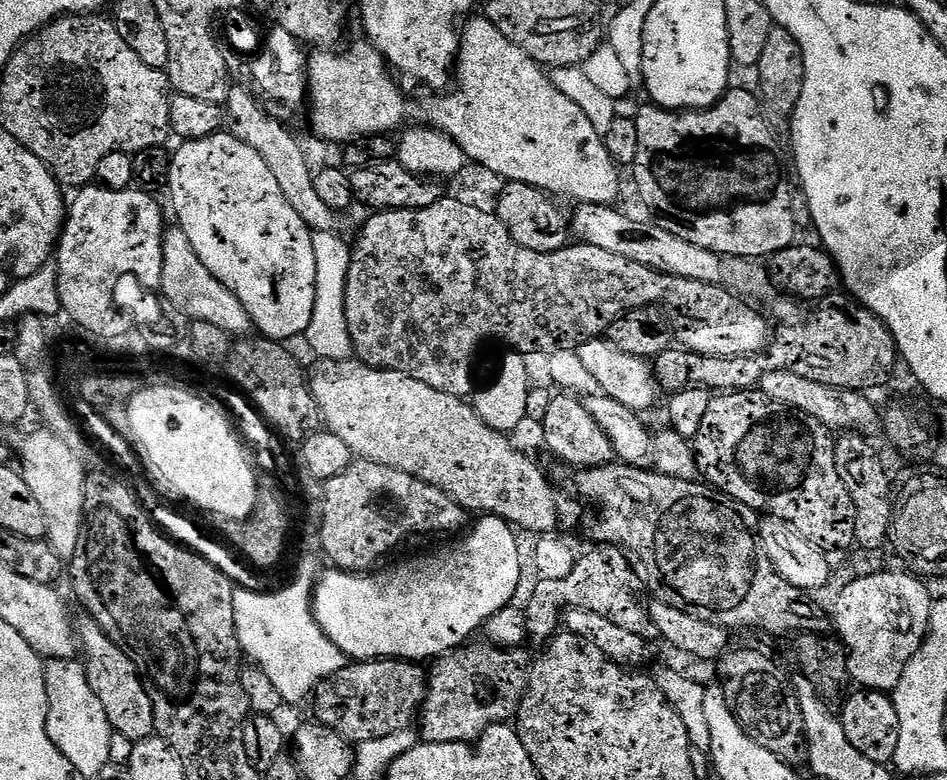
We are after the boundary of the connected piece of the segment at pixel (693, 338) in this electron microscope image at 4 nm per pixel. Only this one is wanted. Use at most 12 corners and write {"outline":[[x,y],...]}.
{"outline":[[445,198],[373,211],[355,359],[461,398],[483,340],[547,358],[655,306],[679,347],[755,356],[724,288],[579,242],[526,250]]}

